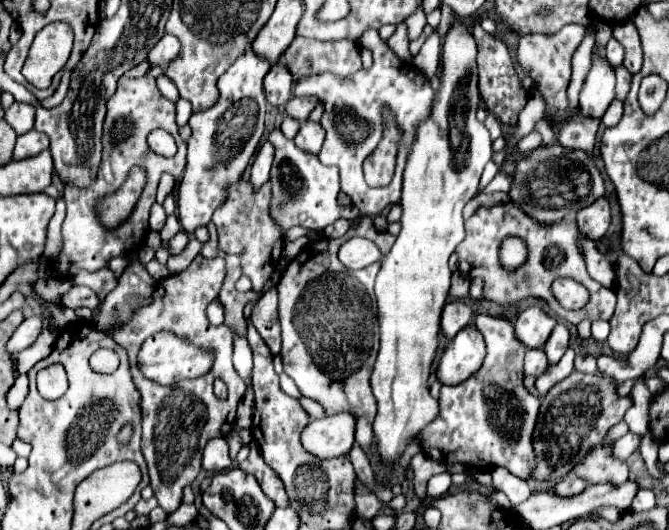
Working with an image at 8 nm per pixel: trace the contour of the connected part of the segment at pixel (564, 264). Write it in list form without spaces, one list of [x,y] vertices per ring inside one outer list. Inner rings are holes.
[[[507,202],[507,204],[497,204],[491,208],[479,208],[477,214],[465,222],[465,232],[467,232],[465,240],[457,246],[459,270],[469,278],[483,280],[483,290],[485,290],[483,298],[485,300],[505,306],[505,304],[517,304],[525,298],[537,298],[537,300],[547,302],[547,306],[559,318],[567,320],[573,326],[577,326],[581,320],[589,320],[589,322],[611,320],[611,316],[615,312],[615,304],[617,304],[615,290],[601,286],[587,274],[585,258],[583,258],[583,252],[579,246],[579,242],[585,236],[579,232],[575,220],[561,220],[557,224],[539,224],[537,220],[531,220],[525,212],[519,212],[519,208],[515,204]],[[503,236],[519,236],[519,238],[527,240],[529,258],[527,258],[527,264],[519,272],[507,274],[507,272],[503,272],[503,268],[499,268],[497,252],[499,252],[499,240],[503,240]],[[559,276],[579,280],[591,292],[591,300],[579,312],[567,312],[567,310],[559,308],[559,302],[551,296],[551,284]]]

